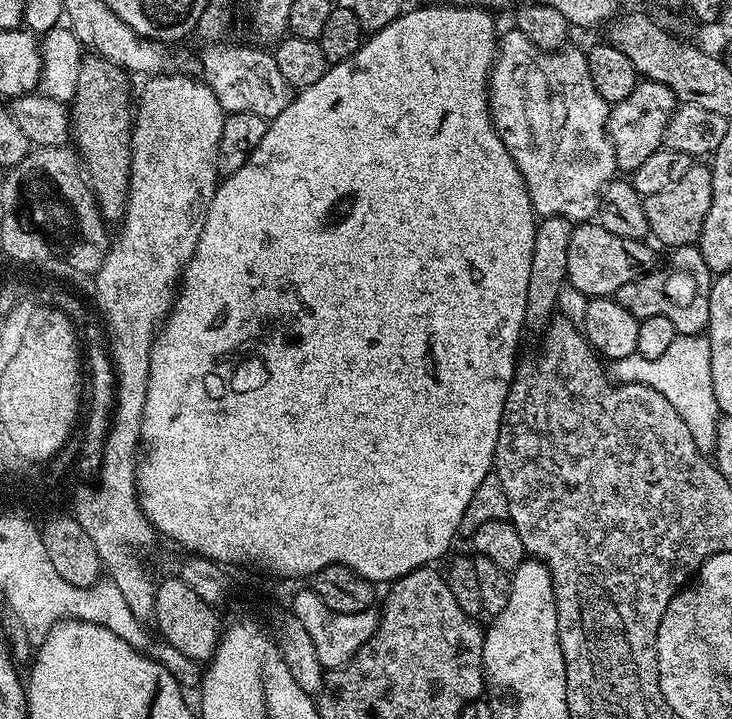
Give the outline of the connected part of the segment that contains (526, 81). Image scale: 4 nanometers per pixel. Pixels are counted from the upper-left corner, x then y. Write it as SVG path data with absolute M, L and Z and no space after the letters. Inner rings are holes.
M509 30L499 37L496 61L488 76L488 114L502 138L510 158L516 160L522 174L532 208L537 217L564 216L573 222L588 222L600 211L600 193L617 175L614 146L608 137L609 104L590 78L588 57L583 51L565 46L559 52L544 52L526 34Z

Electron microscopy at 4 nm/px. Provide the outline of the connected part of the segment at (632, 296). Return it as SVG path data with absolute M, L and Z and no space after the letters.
M692 250L688 254L685 260L677 262L673 280L667 280L660 270L646 272L638 279L626 282L626 286L616 291L614 299L626 306L626 310L630 310L630 314L634 314L639 321L655 316L670 318L679 335L701 335L707 329L710 318L710 290L714 274L706 266L700 251Z

